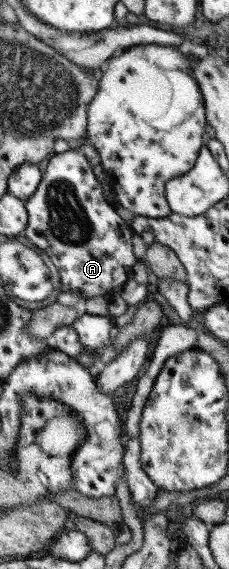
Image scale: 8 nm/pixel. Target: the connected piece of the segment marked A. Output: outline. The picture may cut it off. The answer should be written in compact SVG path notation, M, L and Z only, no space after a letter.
M69 149L61 154L52 154L41 165L42 175L39 184L36 186L35 192L31 193L31 196L24 201L24 207L26 210L26 227L23 234L25 238L35 244L39 250L43 250L49 257L49 260L53 263L53 266L57 269L59 274L59 282L61 284L61 291L78 290L83 295L83 299L91 299L95 297L108 297L112 291L118 291L123 283L127 280L127 274L131 270L137 259L131 251L131 237L134 235L134 231L130 227L129 223L121 219L117 213L115 213L112 203L107 202L101 195L100 183L95 179L91 166L89 166L85 156L79 150Z

